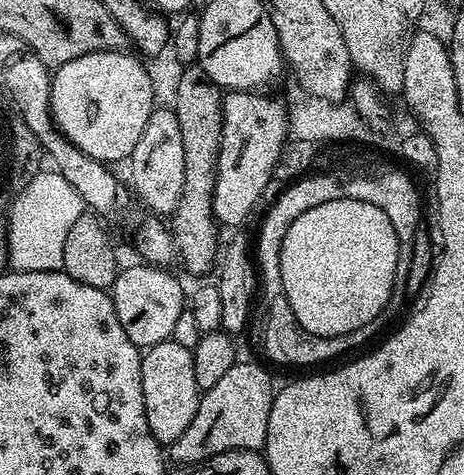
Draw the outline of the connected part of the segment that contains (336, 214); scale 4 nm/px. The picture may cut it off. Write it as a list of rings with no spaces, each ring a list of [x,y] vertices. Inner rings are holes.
[[[327,199],[325,205],[305,209],[281,245],[281,285],[283,296],[293,309],[293,317],[309,333],[317,337],[337,337],[368,325],[387,307],[395,290],[394,281],[399,273],[399,242],[393,221],[377,209],[377,205],[360,199]]]

